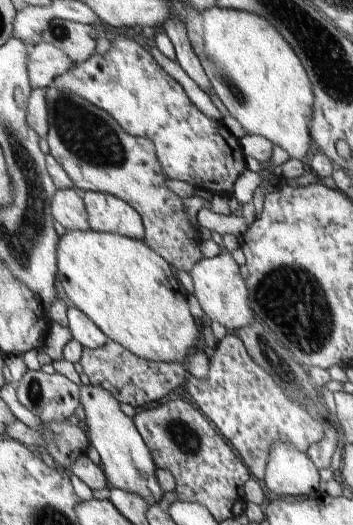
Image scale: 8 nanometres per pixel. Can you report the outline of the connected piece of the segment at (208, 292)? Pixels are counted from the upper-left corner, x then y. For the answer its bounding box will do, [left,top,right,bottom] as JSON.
[190,253,258,330]

